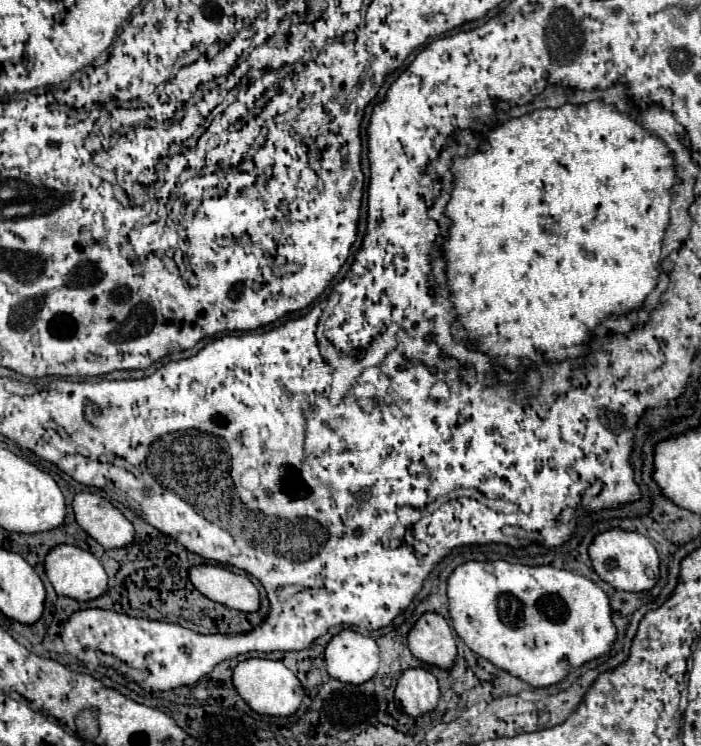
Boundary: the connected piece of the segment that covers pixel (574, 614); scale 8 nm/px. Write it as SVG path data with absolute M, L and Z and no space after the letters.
M469 560L451 572L447 580L447 596L449 616L457 636L463 638L475 654L537 688L551 686L563 680L573 668L609 652L617 636L607 594L589 578L555 566L525 566L507 560Z

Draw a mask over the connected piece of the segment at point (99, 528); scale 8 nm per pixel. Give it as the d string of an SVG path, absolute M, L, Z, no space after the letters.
M79 492L73 496L71 506L77 524L105 550L133 542L131 522L105 498L91 492Z

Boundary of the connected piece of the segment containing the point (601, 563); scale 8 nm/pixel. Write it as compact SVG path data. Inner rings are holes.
M611 528L607 532L597 534L589 546L589 558L599 578L611 584L615 590L627 590L627 592L651 590L659 576L659 556L649 538L645 538L639 532Z

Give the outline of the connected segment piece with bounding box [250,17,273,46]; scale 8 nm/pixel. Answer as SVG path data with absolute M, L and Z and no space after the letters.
M259 17L250 26L254 30L253 39L256 46L263 45L266 43L273 35L265 35L265 18Z

